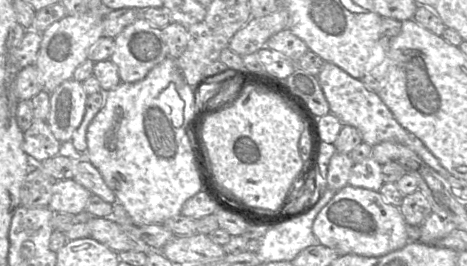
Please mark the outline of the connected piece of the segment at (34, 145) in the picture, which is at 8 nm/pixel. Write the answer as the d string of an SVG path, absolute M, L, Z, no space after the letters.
M34 120L23 136L23 150L36 161L44 161L59 153L61 146L46 120Z

